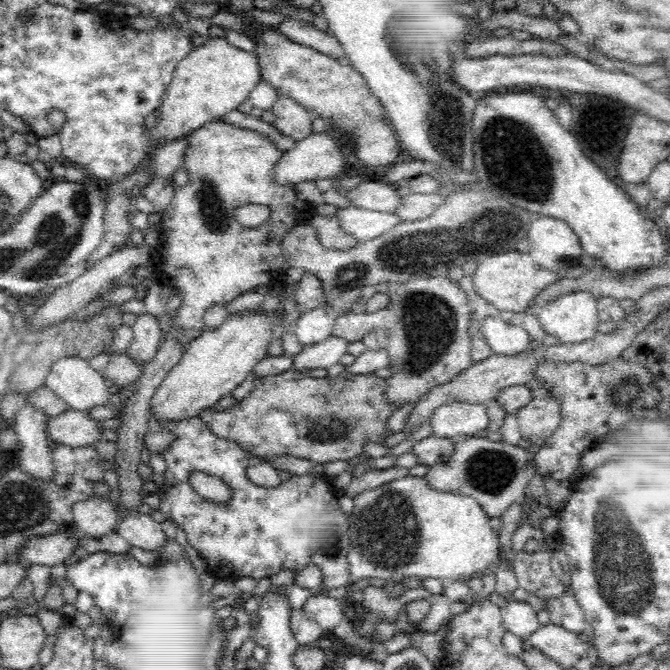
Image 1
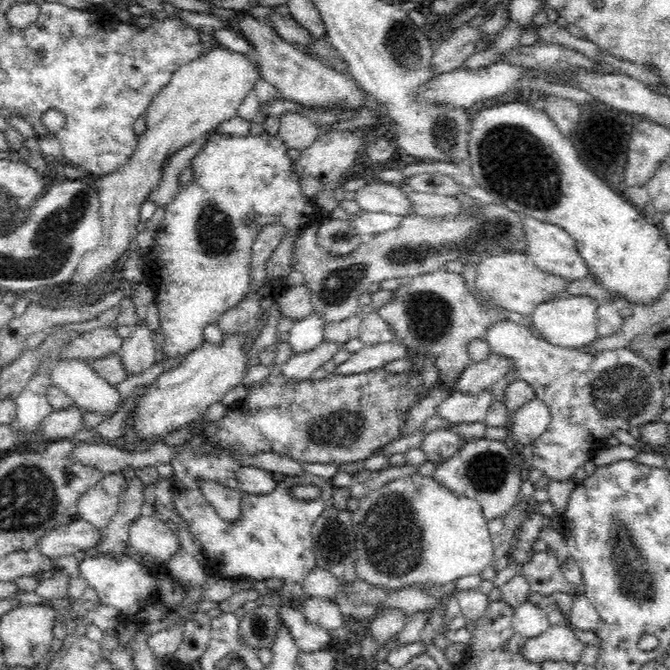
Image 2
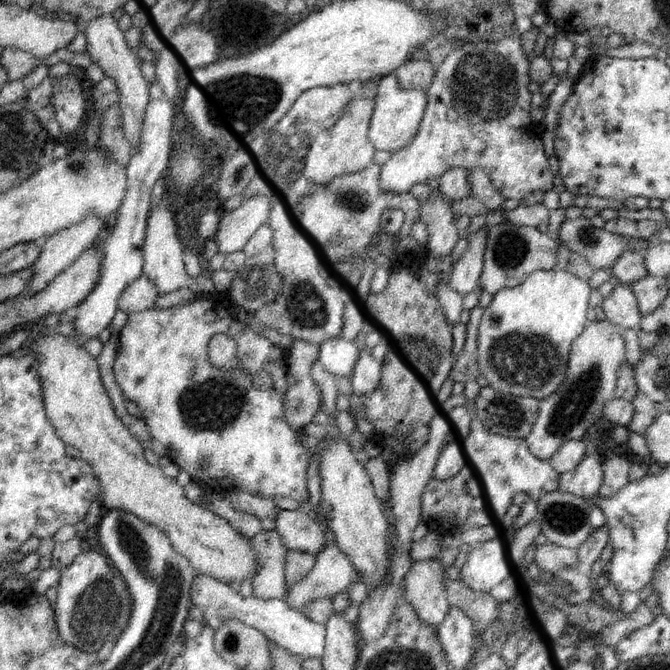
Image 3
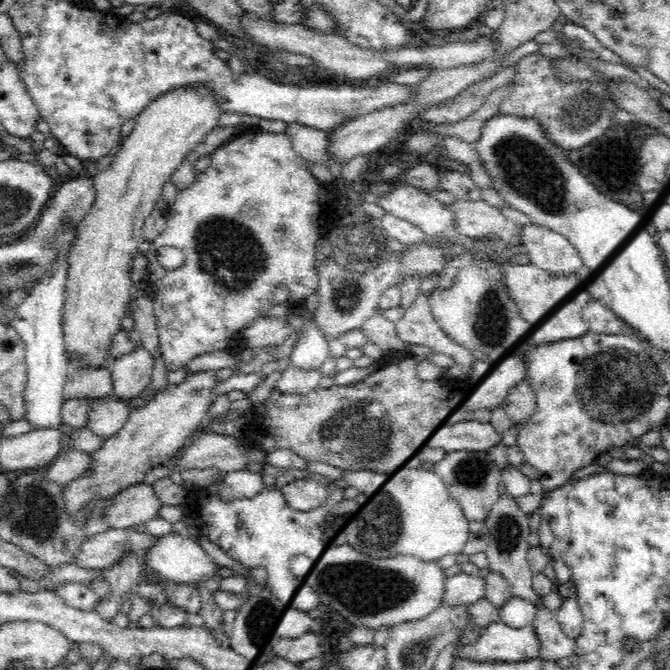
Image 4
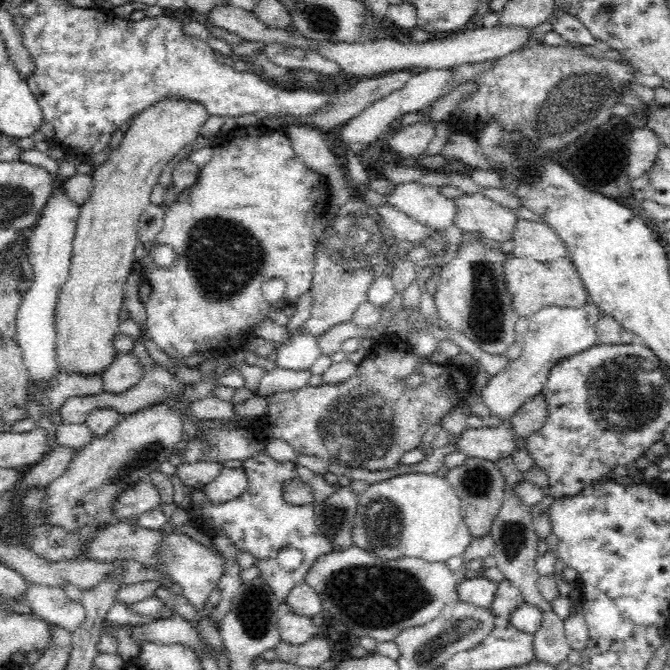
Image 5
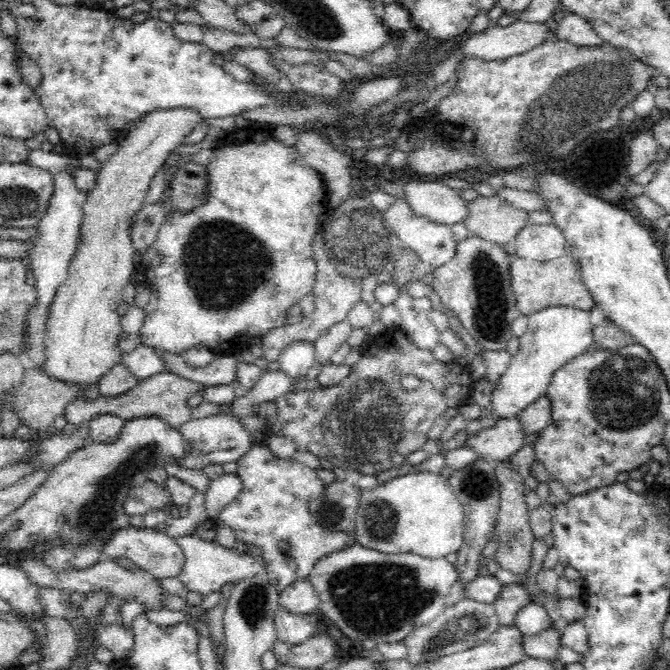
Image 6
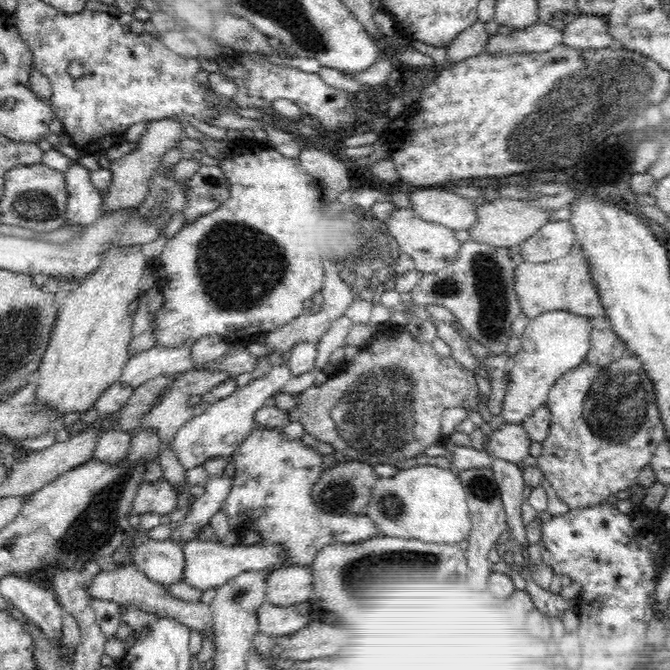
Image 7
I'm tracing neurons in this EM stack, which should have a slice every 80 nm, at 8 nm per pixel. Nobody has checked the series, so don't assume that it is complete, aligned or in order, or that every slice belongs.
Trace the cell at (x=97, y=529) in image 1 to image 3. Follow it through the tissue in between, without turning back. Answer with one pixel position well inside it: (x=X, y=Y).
(x=423, y=588)

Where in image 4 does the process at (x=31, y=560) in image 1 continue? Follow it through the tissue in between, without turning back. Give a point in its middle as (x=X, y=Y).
(x=97, y=551)

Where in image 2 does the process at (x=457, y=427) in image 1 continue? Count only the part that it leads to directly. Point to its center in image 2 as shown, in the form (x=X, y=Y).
(x=459, y=409)

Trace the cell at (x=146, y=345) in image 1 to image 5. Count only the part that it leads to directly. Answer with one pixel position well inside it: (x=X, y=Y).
(x=125, y=371)

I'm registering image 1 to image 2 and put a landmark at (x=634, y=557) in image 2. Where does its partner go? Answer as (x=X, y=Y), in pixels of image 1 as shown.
(x=627, y=560)

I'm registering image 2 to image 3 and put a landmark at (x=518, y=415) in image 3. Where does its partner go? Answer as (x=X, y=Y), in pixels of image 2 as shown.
(x=337, y=549)

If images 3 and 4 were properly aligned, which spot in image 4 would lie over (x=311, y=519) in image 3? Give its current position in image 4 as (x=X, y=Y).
(x=153, y=375)

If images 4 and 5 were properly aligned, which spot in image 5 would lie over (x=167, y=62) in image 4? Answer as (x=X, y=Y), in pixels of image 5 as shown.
(x=165, y=60)

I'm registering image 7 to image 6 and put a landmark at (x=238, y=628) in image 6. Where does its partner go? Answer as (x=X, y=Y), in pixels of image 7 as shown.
(x=224, y=627)

